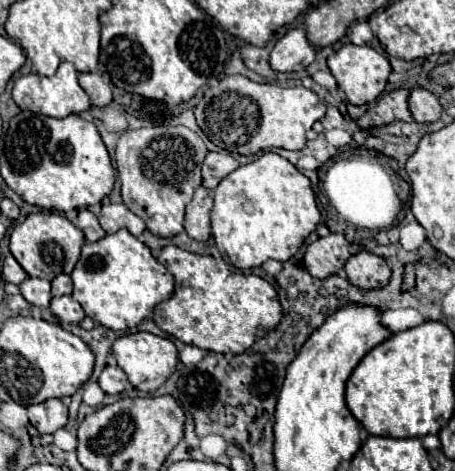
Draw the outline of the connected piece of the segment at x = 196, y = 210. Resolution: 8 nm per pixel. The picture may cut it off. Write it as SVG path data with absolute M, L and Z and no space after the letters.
M197 188L193 200L187 204L185 214L185 232L197 240L207 242L211 238L211 224L209 224L209 212L213 208L213 196L207 188Z

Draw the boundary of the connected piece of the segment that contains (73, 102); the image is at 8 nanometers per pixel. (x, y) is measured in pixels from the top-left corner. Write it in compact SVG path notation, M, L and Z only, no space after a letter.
M61 62L61 66L57 68L53 78L43 78L39 74L19 76L15 80L15 86L13 86L13 100L17 102L17 106L21 110L29 110L29 112L45 114L45 116L53 116L53 118L65 118L69 114L81 114L91 106L87 92L77 82L77 70L71 62Z

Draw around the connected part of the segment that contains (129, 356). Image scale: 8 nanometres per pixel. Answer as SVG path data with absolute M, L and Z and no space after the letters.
M135 332L113 342L113 358L137 390L153 392L173 374L177 366L177 348L169 338L161 338L151 332Z

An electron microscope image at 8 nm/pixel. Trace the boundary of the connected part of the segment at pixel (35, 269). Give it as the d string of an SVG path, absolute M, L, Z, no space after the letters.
M57 212L29 214L25 222L13 228L9 240L11 254L23 266L23 270L33 278L45 278L45 280L53 280L59 274L71 274L71 270L79 260L79 252L83 244L85 244L83 232Z

